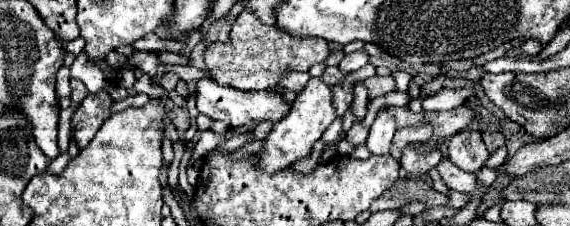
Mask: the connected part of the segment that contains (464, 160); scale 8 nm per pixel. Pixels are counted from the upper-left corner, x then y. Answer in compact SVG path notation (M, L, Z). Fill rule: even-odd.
M468 128L450 138L448 156L450 160L454 160L458 168L466 172L478 172L490 154L482 142L480 132L474 128Z

